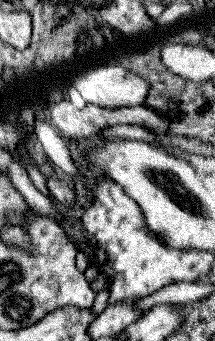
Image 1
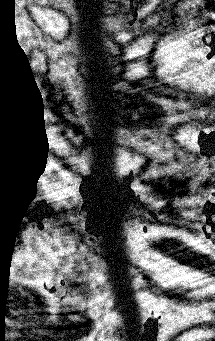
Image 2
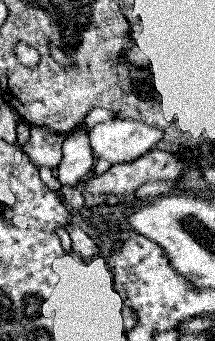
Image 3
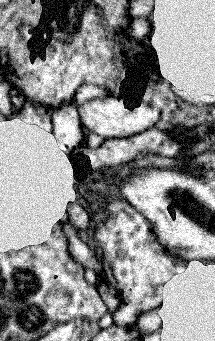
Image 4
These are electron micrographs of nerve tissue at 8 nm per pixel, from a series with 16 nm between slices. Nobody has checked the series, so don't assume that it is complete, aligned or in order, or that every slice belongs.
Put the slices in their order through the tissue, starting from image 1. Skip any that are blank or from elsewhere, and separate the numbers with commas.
1, 2, 4, 3

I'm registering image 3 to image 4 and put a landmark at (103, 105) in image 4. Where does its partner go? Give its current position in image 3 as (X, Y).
(111, 128)

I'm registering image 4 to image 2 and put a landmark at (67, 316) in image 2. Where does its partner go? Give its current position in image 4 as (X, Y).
(17, 278)

